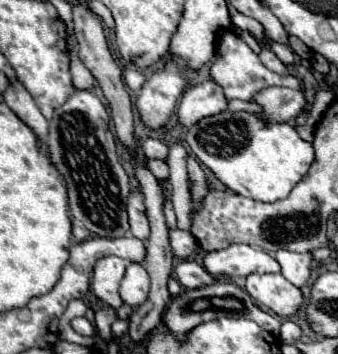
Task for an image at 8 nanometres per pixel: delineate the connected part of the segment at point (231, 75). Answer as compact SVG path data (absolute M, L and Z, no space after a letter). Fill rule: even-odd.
M223 32L217 44L221 58L217 58L211 66L211 78L223 88L227 100L239 98L239 100L253 100L253 94L261 92L263 88L271 88L271 86L287 86L287 88L299 88L299 80L293 76L279 76L275 72L271 72L269 68L263 66L263 62L259 60L259 56L233 32Z

